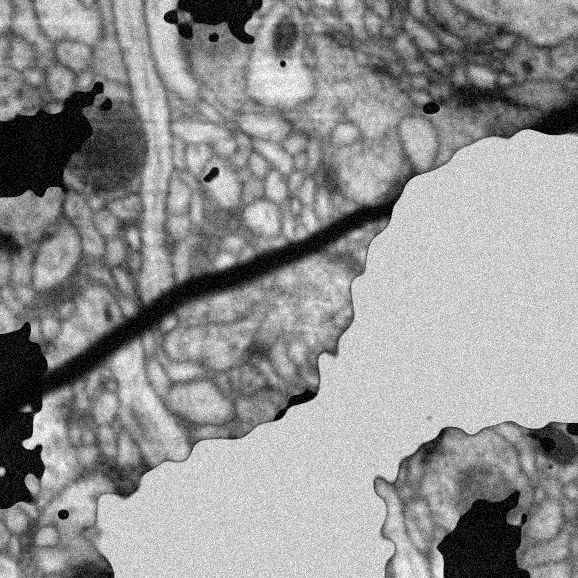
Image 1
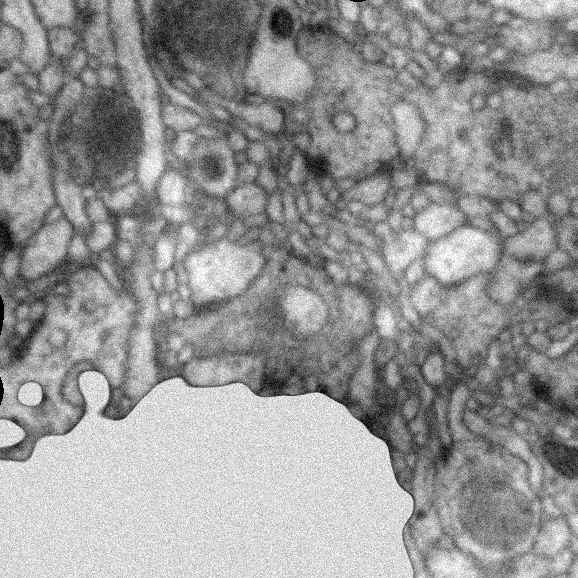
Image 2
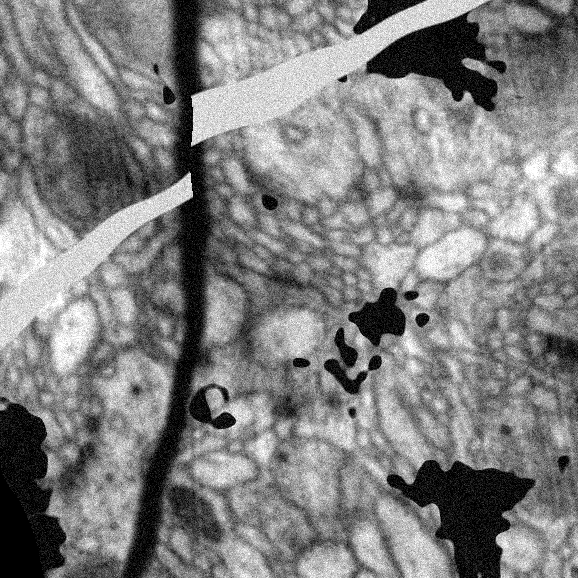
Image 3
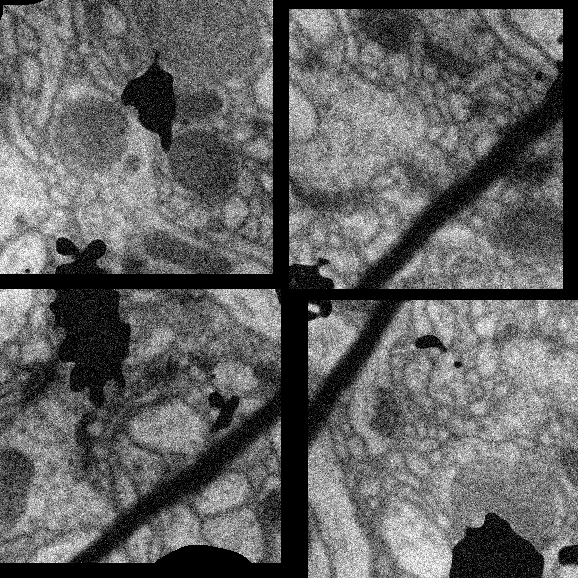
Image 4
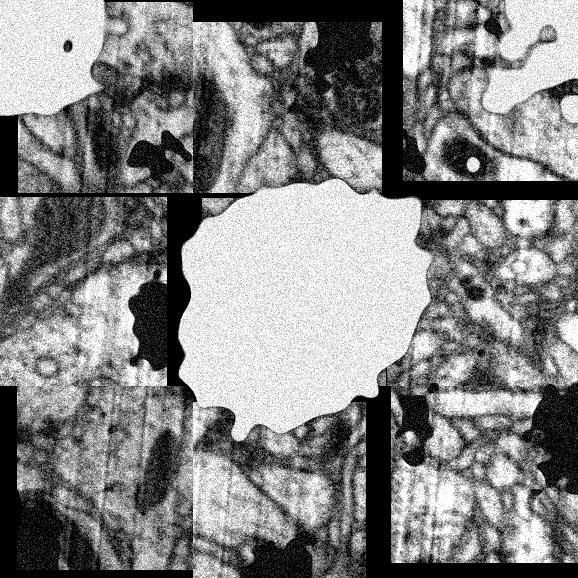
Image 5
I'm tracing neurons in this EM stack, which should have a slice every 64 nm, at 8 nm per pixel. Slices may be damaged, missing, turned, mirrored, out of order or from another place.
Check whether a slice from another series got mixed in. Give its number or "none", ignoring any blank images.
5

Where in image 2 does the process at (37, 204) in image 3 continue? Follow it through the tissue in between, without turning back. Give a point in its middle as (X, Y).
(70, 195)

